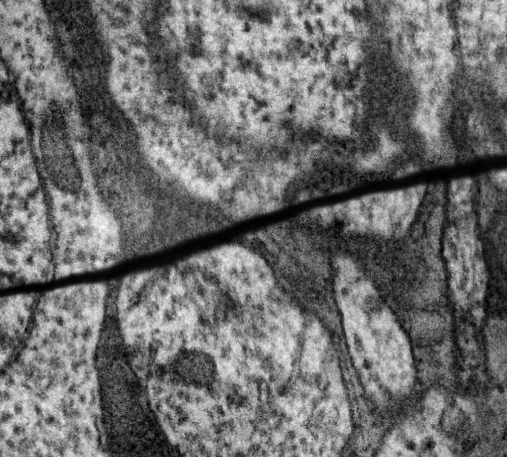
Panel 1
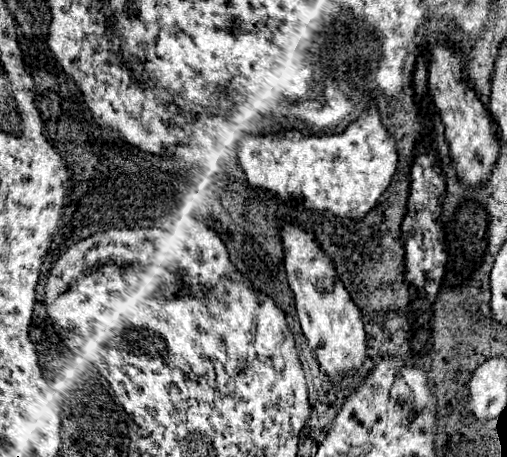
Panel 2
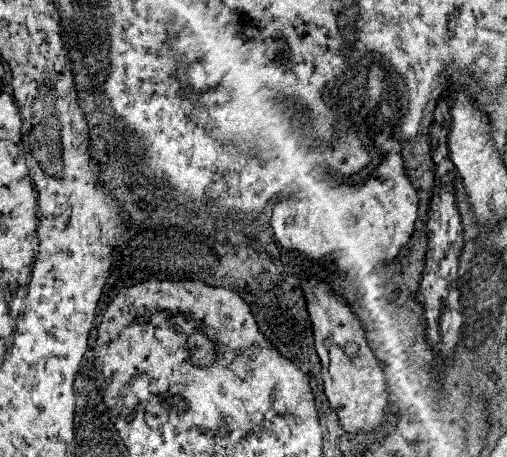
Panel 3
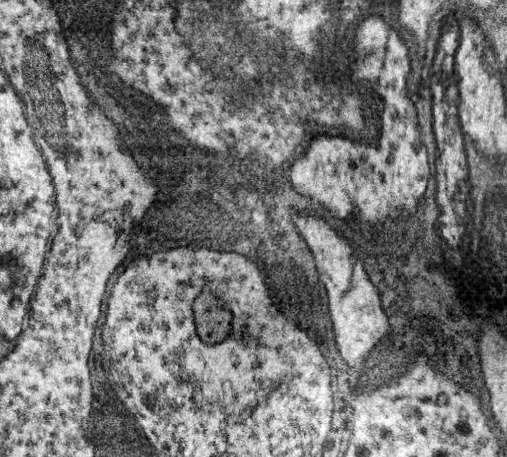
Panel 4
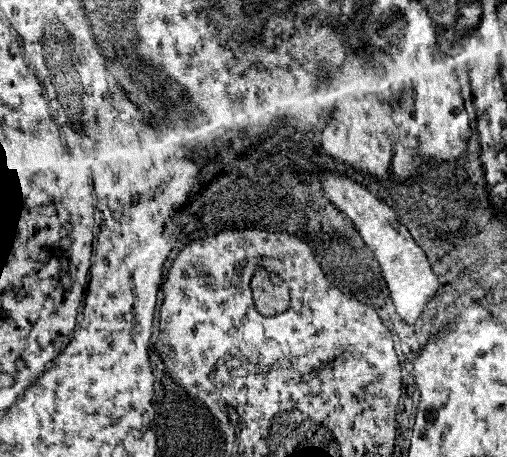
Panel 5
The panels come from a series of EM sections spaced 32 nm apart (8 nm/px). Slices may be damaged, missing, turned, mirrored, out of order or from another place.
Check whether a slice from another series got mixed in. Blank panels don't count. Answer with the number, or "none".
none

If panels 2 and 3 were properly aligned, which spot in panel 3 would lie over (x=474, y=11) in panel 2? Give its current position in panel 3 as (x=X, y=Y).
(x=494, y=78)

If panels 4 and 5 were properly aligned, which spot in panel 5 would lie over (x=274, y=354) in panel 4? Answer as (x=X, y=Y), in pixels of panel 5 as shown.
(x=333, y=322)

